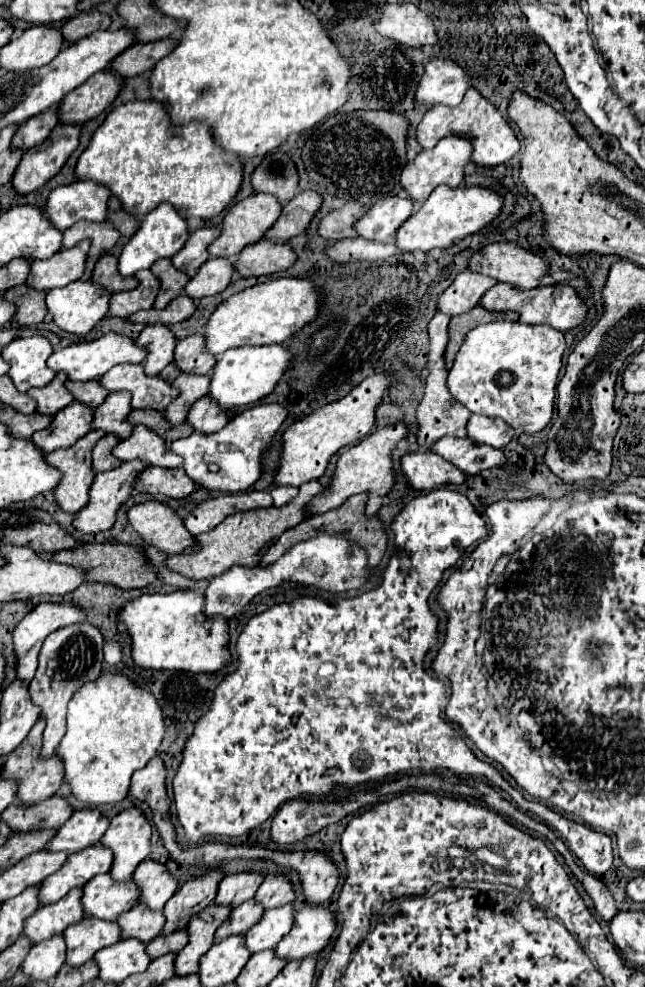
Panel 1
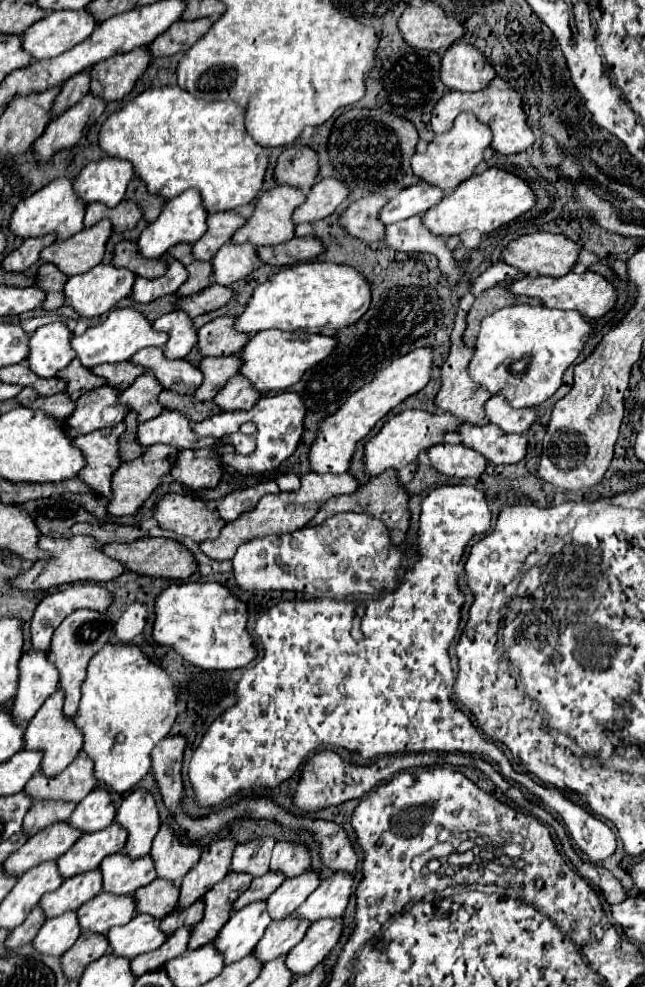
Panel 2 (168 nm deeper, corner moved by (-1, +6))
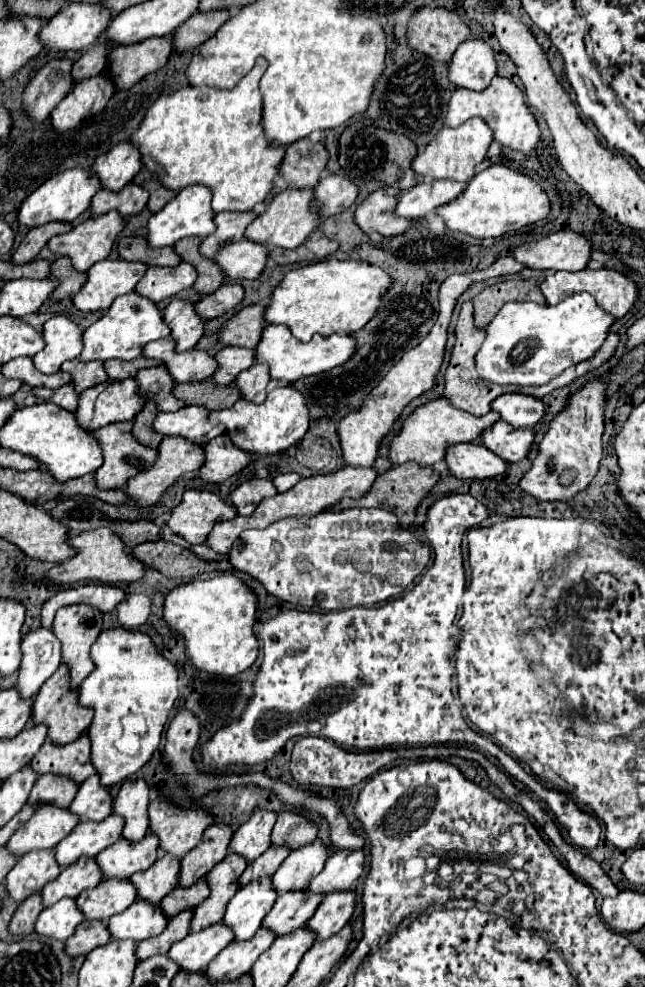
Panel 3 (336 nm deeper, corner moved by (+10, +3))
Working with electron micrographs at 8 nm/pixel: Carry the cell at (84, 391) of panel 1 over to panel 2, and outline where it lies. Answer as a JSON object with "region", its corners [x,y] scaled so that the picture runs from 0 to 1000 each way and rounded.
{"region":[[[195,367],[195,369],[155,369],[155,371],[143,373],[143,377],[149,381],[164,383],[164,391],[189,397],[189,395],[195,395],[226,375],[214,373],[214,371],[202,369],[202,367]]]}

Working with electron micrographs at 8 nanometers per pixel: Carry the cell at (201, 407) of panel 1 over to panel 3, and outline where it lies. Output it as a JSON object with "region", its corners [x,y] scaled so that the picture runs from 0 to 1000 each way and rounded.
{"region":[[[395,368],[383,376],[374,376],[361,388],[377,396],[377,402],[383,402],[392,408],[405,408],[414,402],[417,386],[417,372],[411,368]]]}

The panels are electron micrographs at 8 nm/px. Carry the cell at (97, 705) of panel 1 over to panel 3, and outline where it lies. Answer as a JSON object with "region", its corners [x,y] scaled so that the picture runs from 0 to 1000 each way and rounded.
{"region":[[[188,635],[160,637],[147,653],[141,656],[141,668],[147,670],[147,680],[122,696],[122,712],[144,716],[147,726],[135,739],[141,747],[141,769],[157,785],[157,793],[172,797],[184,791],[194,791],[200,785],[216,781],[250,753],[250,743],[259,733],[262,720],[278,704],[274,698],[274,678],[265,668],[256,668],[231,643],[206,641]]]}

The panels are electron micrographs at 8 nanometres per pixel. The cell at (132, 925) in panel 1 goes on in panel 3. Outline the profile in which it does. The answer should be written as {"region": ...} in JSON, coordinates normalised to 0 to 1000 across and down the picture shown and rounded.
{"region":[[[271,866],[247,868],[228,882],[212,882],[203,887],[206,897],[212,899],[212,907],[234,915],[247,915],[259,903],[268,903],[278,895],[281,872]]]}

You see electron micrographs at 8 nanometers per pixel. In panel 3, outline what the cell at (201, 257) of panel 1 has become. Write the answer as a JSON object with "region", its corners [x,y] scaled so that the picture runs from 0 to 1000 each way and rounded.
{"region":[[[392,214],[336,216],[333,218],[336,234],[315,242],[315,246],[312,246],[312,258],[333,260],[333,256],[340,254],[340,250],[346,250],[349,246],[355,246],[355,244],[374,244],[383,228],[392,226],[395,220],[398,220],[398,216],[392,216]]]}

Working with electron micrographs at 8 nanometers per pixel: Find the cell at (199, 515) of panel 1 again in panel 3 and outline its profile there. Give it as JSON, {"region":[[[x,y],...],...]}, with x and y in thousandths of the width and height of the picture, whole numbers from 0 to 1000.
{"region":[[[389,485],[389,487],[380,487],[377,491],[371,491],[358,499],[358,510],[367,514],[371,522],[389,522],[408,506],[423,504],[426,499],[429,499],[429,495],[420,487]]]}

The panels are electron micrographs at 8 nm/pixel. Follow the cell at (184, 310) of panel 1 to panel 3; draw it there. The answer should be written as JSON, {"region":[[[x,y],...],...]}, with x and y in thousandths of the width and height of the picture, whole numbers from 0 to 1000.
{"region":[[[349,287],[333,297],[312,303],[302,311],[315,323],[330,323],[330,321],[343,321],[346,317],[364,313],[377,305],[377,301],[380,301],[380,295],[374,289]]]}

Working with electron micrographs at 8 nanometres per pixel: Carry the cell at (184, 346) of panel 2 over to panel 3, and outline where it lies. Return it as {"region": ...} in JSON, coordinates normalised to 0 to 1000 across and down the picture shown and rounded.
{"region":[[[271,301],[256,311],[256,327],[265,331],[265,343],[271,343],[274,356],[299,354],[312,343],[318,331],[318,323],[309,321],[302,309],[278,301]]]}

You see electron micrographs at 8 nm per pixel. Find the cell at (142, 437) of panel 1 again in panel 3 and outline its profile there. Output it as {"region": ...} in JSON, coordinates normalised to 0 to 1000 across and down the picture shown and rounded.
{"region":[[[290,410],[268,418],[247,418],[240,425],[240,437],[271,443],[284,441],[309,451],[324,449],[330,443],[349,439],[349,433],[343,429],[324,427],[324,414],[315,410]]]}

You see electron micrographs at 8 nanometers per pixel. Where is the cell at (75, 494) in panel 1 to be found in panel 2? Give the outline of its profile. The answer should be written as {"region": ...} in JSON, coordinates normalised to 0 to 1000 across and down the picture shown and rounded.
{"region":[[[186,428],[174,434],[155,434],[112,446],[112,452],[118,452],[133,464],[133,474],[121,478],[121,484],[152,505],[171,503],[171,482],[186,472],[183,442],[189,438],[192,430]]]}

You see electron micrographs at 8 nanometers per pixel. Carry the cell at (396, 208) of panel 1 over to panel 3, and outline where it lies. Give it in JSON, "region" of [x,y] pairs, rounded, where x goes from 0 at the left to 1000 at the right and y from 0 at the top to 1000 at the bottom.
{"region":[[[699,181],[650,185],[640,191],[619,198],[616,214],[619,218],[634,222],[656,222],[665,216],[671,216],[678,210],[709,202],[721,194],[721,189],[724,185],[712,185]]]}

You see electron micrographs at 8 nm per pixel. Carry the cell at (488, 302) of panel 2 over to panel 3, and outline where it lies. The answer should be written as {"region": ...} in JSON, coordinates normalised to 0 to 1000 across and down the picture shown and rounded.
{"region":[[[789,283],[767,287],[755,293],[749,293],[736,303],[736,327],[743,331],[752,331],[761,321],[767,321],[767,315],[774,315],[789,305],[833,305],[845,307],[845,301],[836,293],[833,283]]]}

